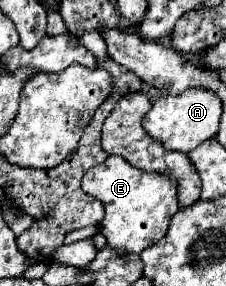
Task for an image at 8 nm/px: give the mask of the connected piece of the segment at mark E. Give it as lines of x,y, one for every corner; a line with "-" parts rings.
109,156
103,164
93,166
83,178
83,190
87,194
99,198
105,204
105,218
101,222
103,224
103,236
107,238
107,244
111,248
119,250
119,254
125,254
127,250
129,250
129,254
141,254
143,248
149,248
151,244
161,240
165,236
165,232
169,230
169,220
179,210
177,182
175,180
171,180
169,176
159,174
159,172
145,172
139,168
133,168
121,156

